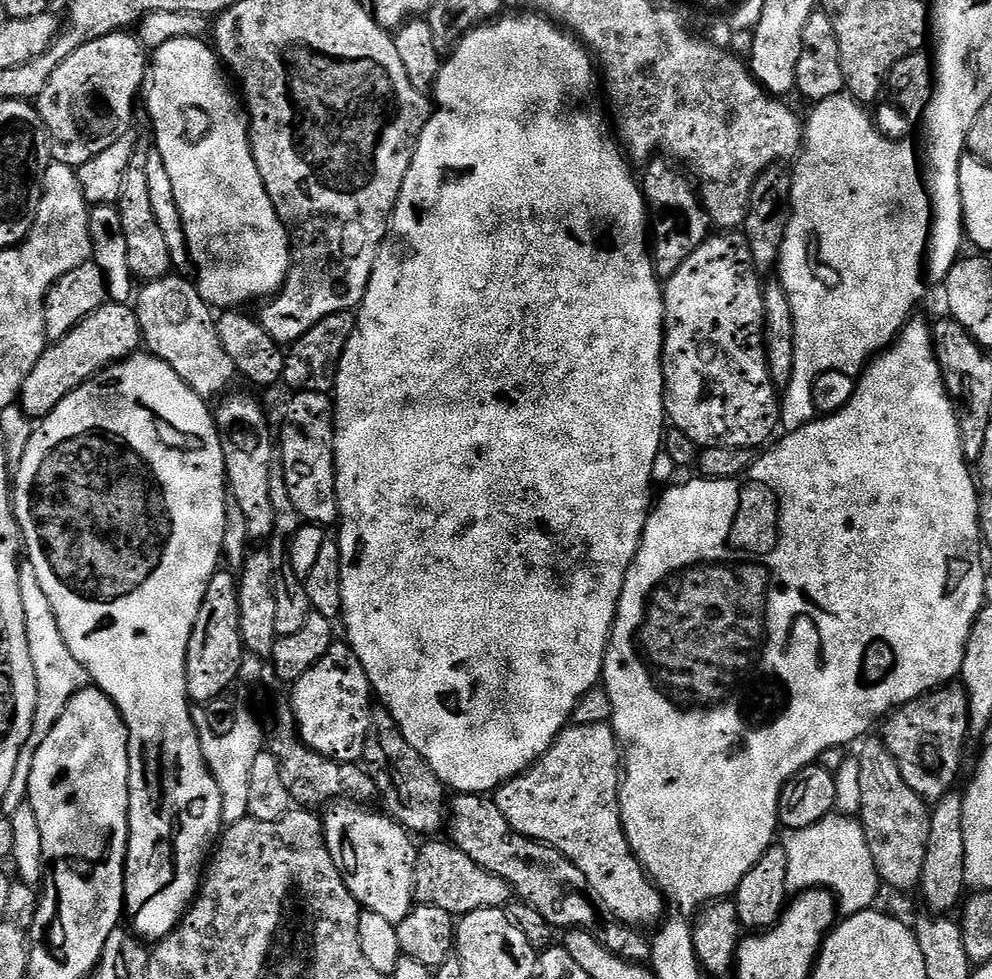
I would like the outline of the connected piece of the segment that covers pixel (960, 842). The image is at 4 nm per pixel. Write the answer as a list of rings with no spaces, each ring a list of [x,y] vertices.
[[[953,790],[935,801],[930,812],[930,838],[926,846],[926,862],[922,862],[922,874],[918,892],[928,903],[932,914],[952,914],[961,907],[966,896],[966,834],[964,833],[964,798]]]

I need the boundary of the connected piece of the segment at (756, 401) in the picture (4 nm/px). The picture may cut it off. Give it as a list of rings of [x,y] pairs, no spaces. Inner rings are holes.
[[[720,230],[715,234],[709,235],[708,239],[702,242],[702,246],[698,246],[694,250],[694,254],[690,254],[690,258],[686,258],[686,262],[682,262],[682,266],[678,266],[678,270],[674,270],[674,274],[667,277],[663,290],[664,410],[671,427],[677,428],[683,434],[686,434],[701,449],[713,448],[714,446],[738,446],[739,448],[756,450],[761,446],[767,445],[777,435],[780,428],[780,406],[782,400],[778,395],[776,385],[772,383],[770,378],[770,370],[764,353],[764,290],[762,276],[754,266],[754,258],[750,254],[748,239],[745,238],[743,231]]]

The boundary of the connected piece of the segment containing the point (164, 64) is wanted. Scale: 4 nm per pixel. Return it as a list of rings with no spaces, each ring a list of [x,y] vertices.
[[[183,36],[166,42],[151,53],[150,79],[146,84],[148,116],[156,131],[155,151],[160,153],[166,174],[170,174],[180,227],[184,230],[184,243],[188,246],[194,268],[196,264],[194,283],[204,301],[213,309],[232,310],[237,306],[248,306],[244,304],[251,300],[271,298],[284,287],[288,271],[292,268],[294,245],[288,227],[280,221],[274,202],[262,182],[262,174],[258,174],[248,117],[241,97],[234,91],[215,51],[209,45],[207,48],[204,42],[194,36]]]

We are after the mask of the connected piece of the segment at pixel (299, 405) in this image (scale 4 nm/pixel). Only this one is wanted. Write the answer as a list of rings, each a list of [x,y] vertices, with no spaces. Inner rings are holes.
[[[298,392],[291,397],[288,413],[284,416],[284,429],[278,432],[278,456],[286,470],[286,490],[290,490],[290,502],[298,510],[301,521],[321,526],[335,525],[340,519],[340,503],[336,493],[336,421],[334,400],[327,392]]]

